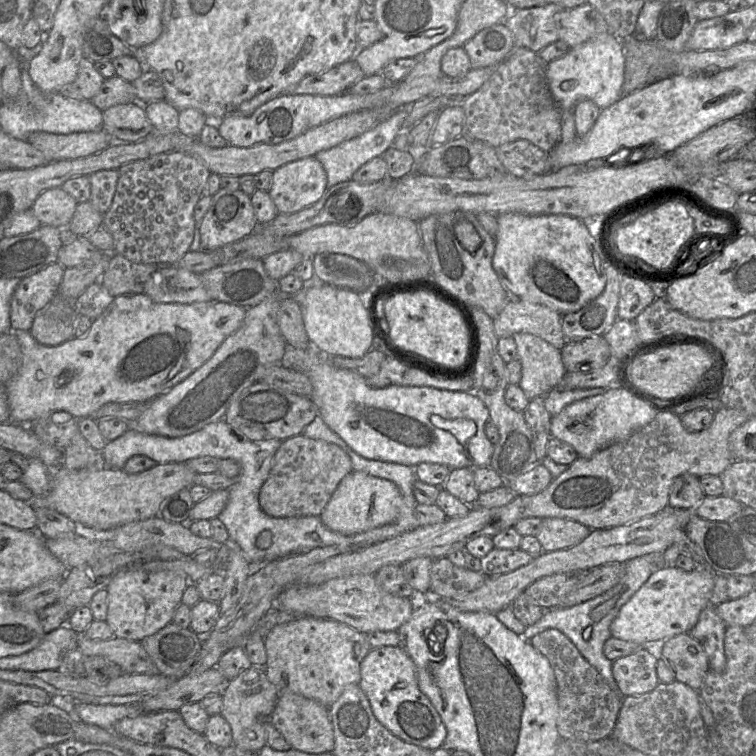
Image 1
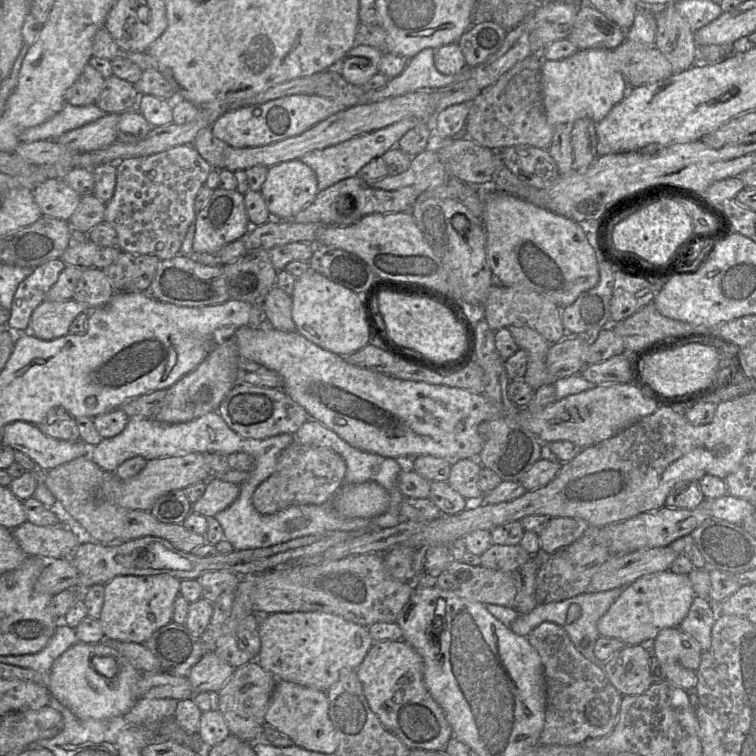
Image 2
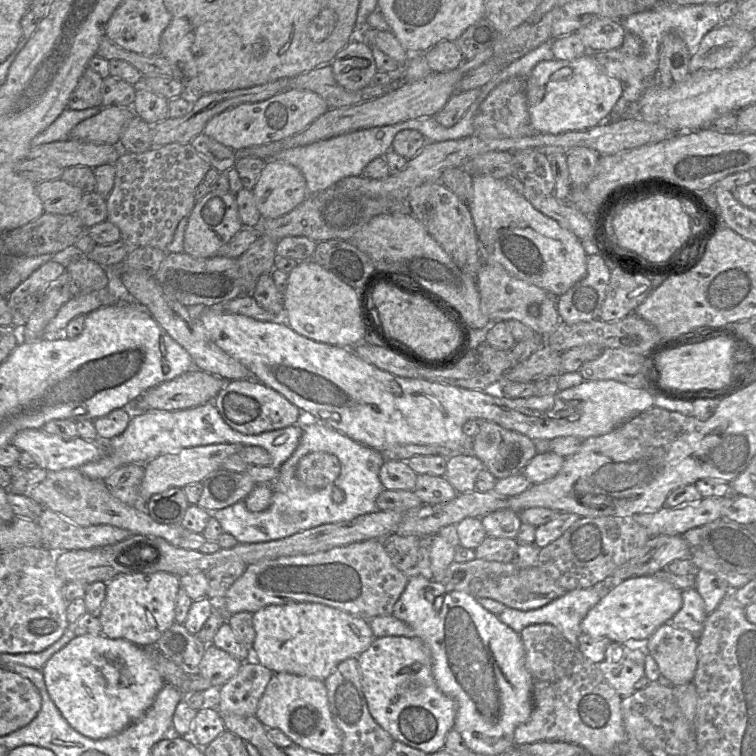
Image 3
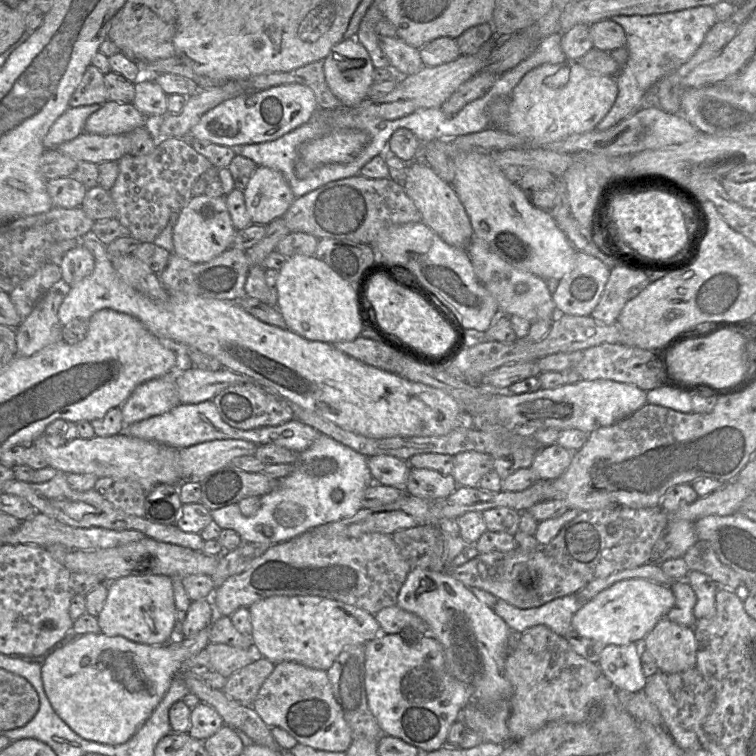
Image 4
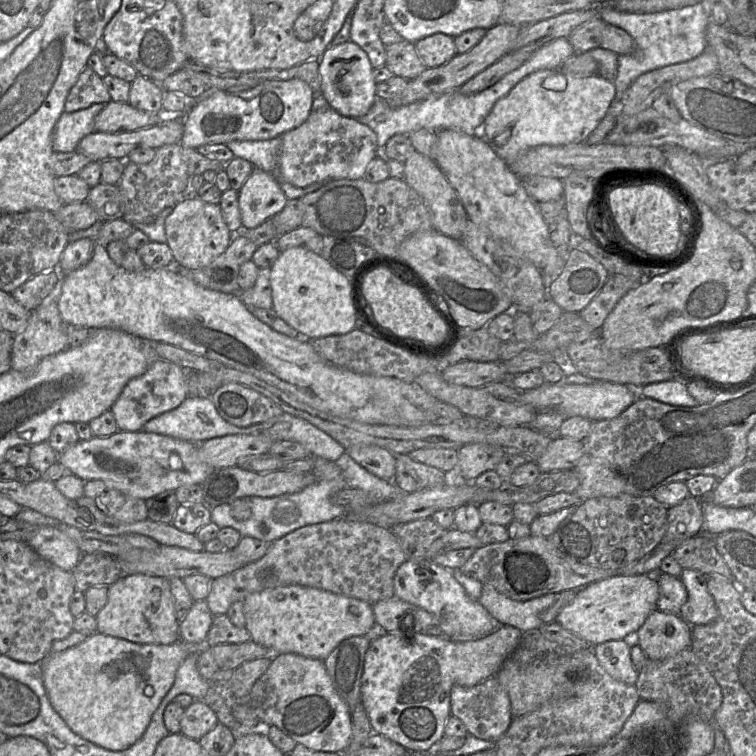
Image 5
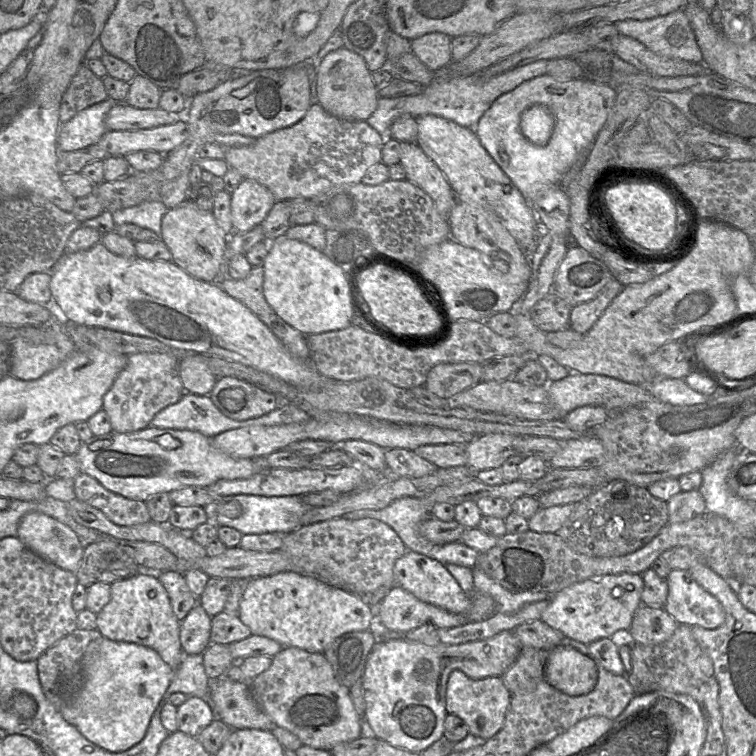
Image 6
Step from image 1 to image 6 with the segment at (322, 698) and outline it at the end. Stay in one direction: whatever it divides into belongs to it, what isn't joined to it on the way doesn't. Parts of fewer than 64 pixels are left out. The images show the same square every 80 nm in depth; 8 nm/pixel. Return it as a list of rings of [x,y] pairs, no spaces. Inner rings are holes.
[[[292,571],[249,579],[242,594],[238,617],[252,634],[273,639],[283,647],[297,647],[312,653],[323,653],[328,645],[345,633],[366,631],[376,624],[376,610],[363,597]]]

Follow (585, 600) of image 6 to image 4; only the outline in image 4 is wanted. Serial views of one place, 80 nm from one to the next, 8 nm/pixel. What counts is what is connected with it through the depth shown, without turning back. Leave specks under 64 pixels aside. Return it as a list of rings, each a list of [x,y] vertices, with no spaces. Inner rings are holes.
[[[642,578],[618,581],[582,605],[573,615],[572,628],[601,644],[626,645],[643,640],[675,604],[670,587]]]

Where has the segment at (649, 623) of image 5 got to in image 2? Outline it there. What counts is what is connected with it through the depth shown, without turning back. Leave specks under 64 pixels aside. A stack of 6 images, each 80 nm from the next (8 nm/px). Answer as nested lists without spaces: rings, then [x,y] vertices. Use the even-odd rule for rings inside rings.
[[[679,627],[661,630],[652,643],[652,655],[663,667],[666,680],[693,692],[701,663],[699,642]]]

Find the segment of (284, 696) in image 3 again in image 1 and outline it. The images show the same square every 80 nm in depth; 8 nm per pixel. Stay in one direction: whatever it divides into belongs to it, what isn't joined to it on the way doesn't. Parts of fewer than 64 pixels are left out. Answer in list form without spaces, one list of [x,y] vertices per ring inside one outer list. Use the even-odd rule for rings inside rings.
[[[291,690],[280,691],[270,721],[290,746],[296,750],[310,754],[321,754],[332,753],[335,748],[330,709]]]

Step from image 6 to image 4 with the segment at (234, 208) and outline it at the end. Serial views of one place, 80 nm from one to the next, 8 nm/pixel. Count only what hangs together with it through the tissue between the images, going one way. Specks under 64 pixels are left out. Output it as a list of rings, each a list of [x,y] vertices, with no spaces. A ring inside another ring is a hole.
[[[257,167],[243,193],[252,224],[262,225],[282,217],[296,198],[284,176],[268,167]]]

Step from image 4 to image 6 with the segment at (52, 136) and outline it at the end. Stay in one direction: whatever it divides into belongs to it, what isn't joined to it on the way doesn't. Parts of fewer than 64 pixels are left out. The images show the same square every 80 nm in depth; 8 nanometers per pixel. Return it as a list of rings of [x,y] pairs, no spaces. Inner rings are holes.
[[[107,98],[81,110],[69,121],[60,123],[57,135],[59,151],[76,151],[97,144],[108,131],[105,117],[115,104]]]

